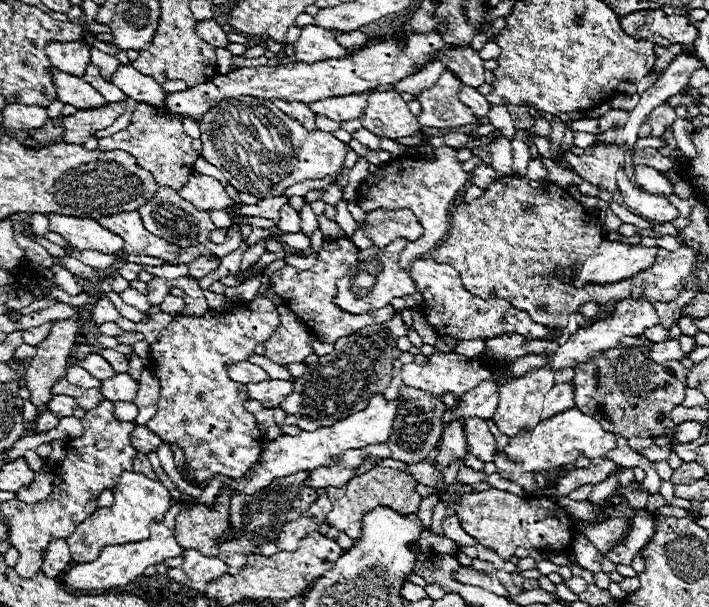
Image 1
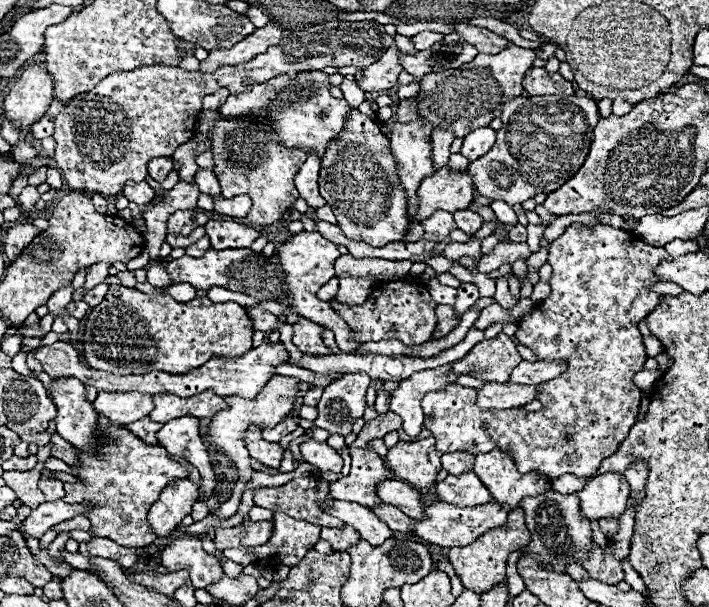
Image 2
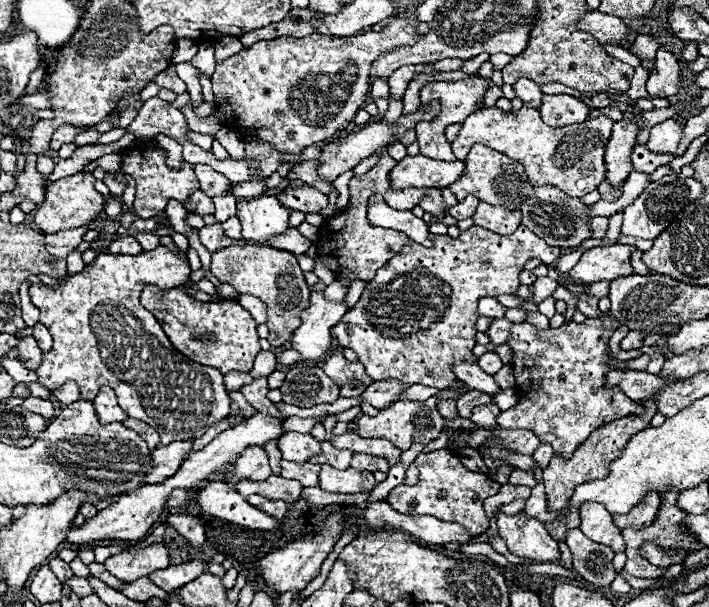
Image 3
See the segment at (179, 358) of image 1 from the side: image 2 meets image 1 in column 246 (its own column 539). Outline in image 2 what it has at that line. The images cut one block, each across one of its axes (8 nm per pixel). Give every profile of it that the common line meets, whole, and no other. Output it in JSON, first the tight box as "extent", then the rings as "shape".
{"extent":[424,224,670,478],"shape":[[[572,224],[560,234],[548,248],[548,262],[552,264],[552,294],[538,302],[528,314],[518,322],[516,338],[528,346],[540,360],[566,360],[568,370],[556,380],[544,382],[538,400],[542,402],[542,412],[524,412],[522,408],[514,410],[482,410],[476,404],[476,390],[464,388],[458,384],[448,384],[440,392],[424,396],[424,426],[436,438],[436,450],[446,452],[488,452],[500,448],[514,458],[520,472],[540,472],[548,478],[558,478],[562,474],[592,476],[600,462],[624,442],[628,428],[636,422],[642,390],[634,384],[634,374],[642,370],[646,362],[644,340],[638,330],[638,322],[648,316],[648,312],[660,302],[662,294],[652,292],[656,282],[662,282],[656,276],[656,264],[670,260],[670,254],[664,248],[650,246],[642,240],[628,242],[628,232],[612,226],[596,226],[594,230],[584,228],[582,224]]]}

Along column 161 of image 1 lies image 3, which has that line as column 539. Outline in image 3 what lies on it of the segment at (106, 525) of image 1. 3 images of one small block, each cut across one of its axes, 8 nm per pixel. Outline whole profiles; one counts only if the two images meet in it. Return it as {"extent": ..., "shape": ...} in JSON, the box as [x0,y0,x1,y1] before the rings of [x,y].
{"extent":[522,484,562,524],"shape":[[[536,484],[532,488],[532,494],[530,498],[526,500],[522,512],[528,512],[528,514],[538,514],[538,520],[548,524],[552,520],[556,520],[562,512],[550,512],[548,510],[548,498],[546,498],[546,492],[544,492],[544,486],[542,484]]]}

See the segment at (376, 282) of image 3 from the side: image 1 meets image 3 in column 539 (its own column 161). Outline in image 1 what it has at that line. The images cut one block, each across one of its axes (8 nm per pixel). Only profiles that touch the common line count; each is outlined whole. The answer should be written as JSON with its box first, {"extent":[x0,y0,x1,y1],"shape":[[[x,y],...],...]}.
{"extent":[100,212,178,258],"shape":[[[122,212],[116,216],[102,216],[100,224],[104,224],[104,228],[108,228],[110,232],[118,234],[124,240],[124,252],[128,254],[136,254],[136,256],[154,256],[154,258],[176,258],[178,254],[178,246],[150,234],[138,212]]]}

